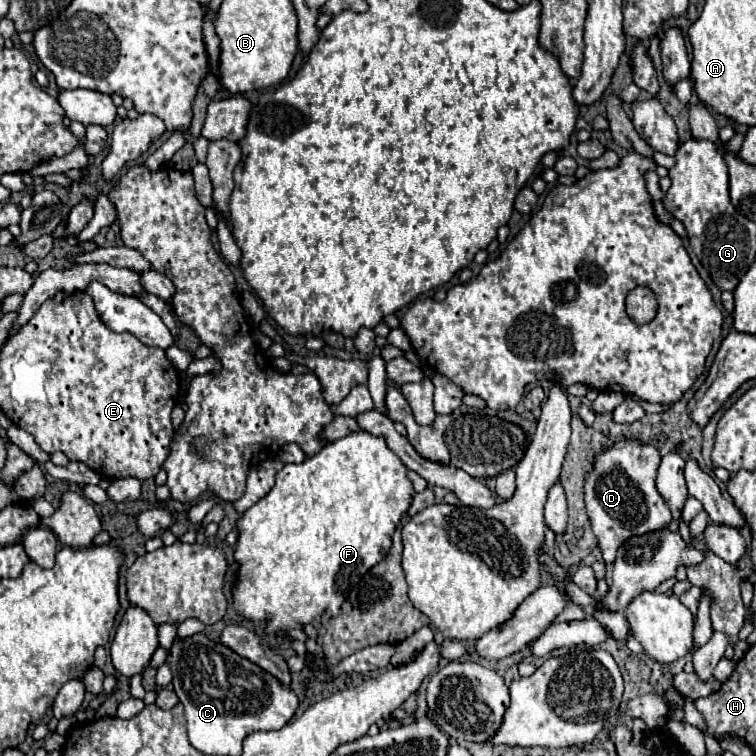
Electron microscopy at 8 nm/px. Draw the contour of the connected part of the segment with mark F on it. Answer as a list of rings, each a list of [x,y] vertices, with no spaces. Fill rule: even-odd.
[[[354,432],[354,434],[348,434],[346,438],[342,440],[336,440],[336,442],[330,442],[326,444],[320,454],[312,456],[312,458],[306,458],[302,464],[286,464],[278,474],[276,474],[276,484],[274,488],[264,496],[260,498],[254,506],[250,506],[240,518],[238,518],[238,542],[236,542],[236,550],[234,550],[234,560],[236,560],[236,580],[232,584],[232,598],[234,598],[234,610],[236,614],[248,618],[254,626],[258,626],[264,634],[270,634],[270,636],[278,636],[278,638],[288,638],[282,630],[288,630],[288,628],[302,628],[306,624],[312,624],[312,626],[322,626],[326,624],[326,620],[338,616],[340,612],[340,606],[344,604],[350,588],[360,582],[360,578],[374,566],[378,564],[386,552],[390,550],[392,546],[392,534],[394,534],[394,528],[398,526],[400,518],[406,514],[406,510],[410,508],[410,500],[412,500],[412,482],[408,480],[406,476],[406,466],[402,464],[402,460],[386,446],[384,438],[378,438],[378,436],[372,436],[368,432]]]

